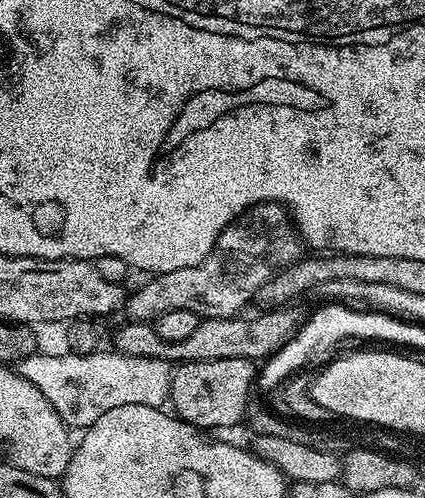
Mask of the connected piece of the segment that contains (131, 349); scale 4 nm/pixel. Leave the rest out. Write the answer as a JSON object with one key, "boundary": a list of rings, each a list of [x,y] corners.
{"boundary":[[[272,307],[261,317],[247,321],[247,316],[206,317],[200,320],[198,328],[190,334],[190,339],[180,343],[170,343],[158,335],[155,324],[143,321],[124,323],[116,333],[115,352],[131,357],[157,357],[169,363],[186,361],[213,361],[214,359],[246,359],[253,363],[263,362],[278,352],[284,344],[290,343],[300,330],[306,318],[305,311],[288,309],[292,307]]]}

